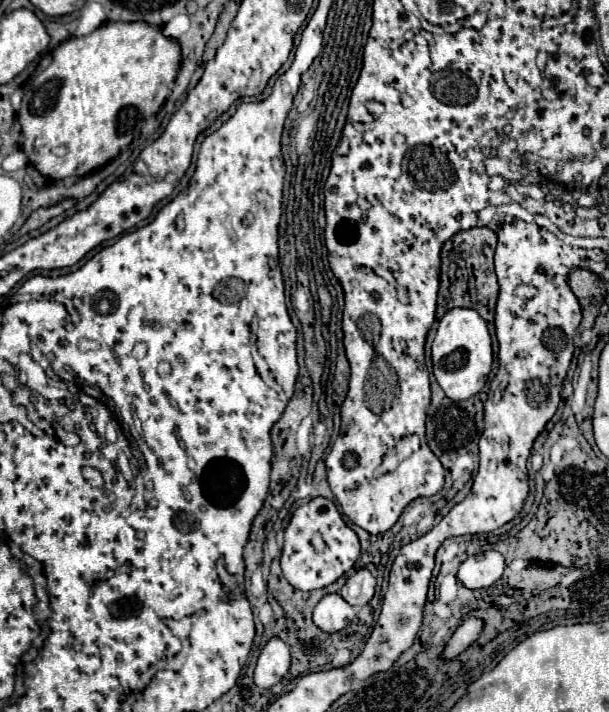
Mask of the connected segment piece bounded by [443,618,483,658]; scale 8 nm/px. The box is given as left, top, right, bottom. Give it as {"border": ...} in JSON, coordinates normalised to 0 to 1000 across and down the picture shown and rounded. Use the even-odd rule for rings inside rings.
{"border":[[[767,868],[754,882],[750,888],[744,890],[744,896],[734,902],[731,913],[727,913],[727,924],[747,924],[754,921],[754,916],[767,913],[767,907],[783,899],[787,888],[793,882],[793,874],[783,871],[783,868]]]}

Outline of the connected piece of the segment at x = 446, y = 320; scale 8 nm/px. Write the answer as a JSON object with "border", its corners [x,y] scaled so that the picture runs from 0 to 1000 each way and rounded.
{"border":[[[741,433],[724,447],[711,478],[711,525],[727,551],[744,565],[757,565],[787,553],[800,537],[806,511],[810,489],[800,452],[777,433]]]}

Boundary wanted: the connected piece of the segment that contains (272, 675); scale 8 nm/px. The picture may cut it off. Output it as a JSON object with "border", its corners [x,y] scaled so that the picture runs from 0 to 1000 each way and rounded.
{"border":[[[458,896],[442,899],[429,913],[419,935],[419,961],[425,966],[445,966],[448,961],[461,958],[461,952],[475,944],[475,933],[475,907]]]}

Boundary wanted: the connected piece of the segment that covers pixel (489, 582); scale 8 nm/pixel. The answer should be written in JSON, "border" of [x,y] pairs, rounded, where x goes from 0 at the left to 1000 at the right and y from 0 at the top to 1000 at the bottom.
{"border":[[[806,772],[800,778],[780,778],[770,781],[750,803],[754,817],[770,826],[770,829],[783,829],[783,826],[803,826],[810,823],[823,806],[829,801],[829,787],[819,775]]]}

